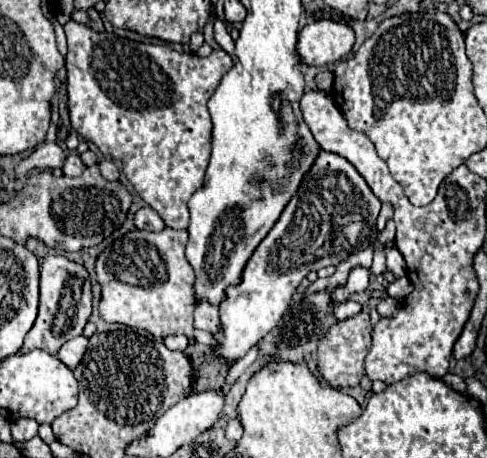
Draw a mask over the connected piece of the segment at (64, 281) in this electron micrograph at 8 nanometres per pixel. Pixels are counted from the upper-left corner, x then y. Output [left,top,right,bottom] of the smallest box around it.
[20,255,92,355]

